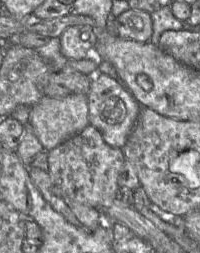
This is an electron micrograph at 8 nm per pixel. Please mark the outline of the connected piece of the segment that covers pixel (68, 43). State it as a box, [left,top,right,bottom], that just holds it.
[60,26,95,60]

